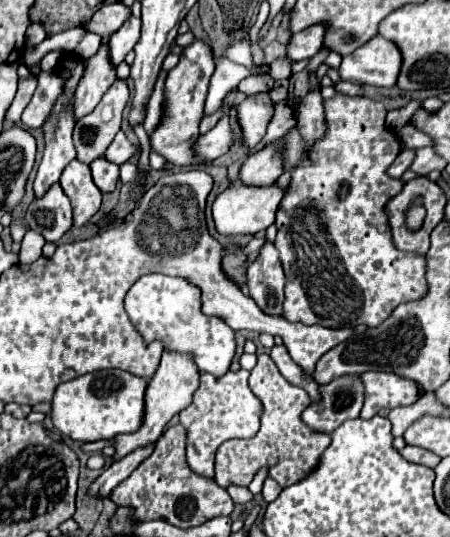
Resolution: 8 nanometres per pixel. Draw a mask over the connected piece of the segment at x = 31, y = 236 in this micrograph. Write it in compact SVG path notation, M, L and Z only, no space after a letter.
M26 232L24 240L22 240L22 250L18 254L20 262L24 264L32 264L38 256L42 256L42 246L46 244L46 240L40 236L40 234L34 234L34 232Z

